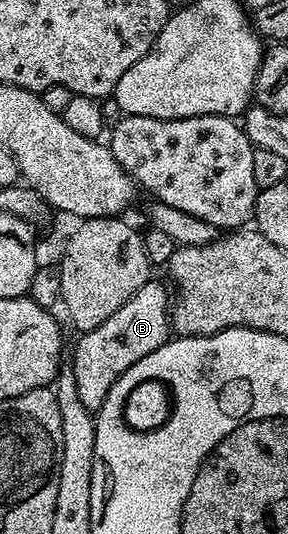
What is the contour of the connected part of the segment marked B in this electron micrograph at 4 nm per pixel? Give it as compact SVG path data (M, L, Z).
M149 279L106 323L98 323L94 331L86 331L77 336L76 351L72 355L70 368L74 375L74 383L78 383L78 399L88 409L99 411L110 387L138 359L146 359L150 351L158 351L170 339L170 293L156 282Z

